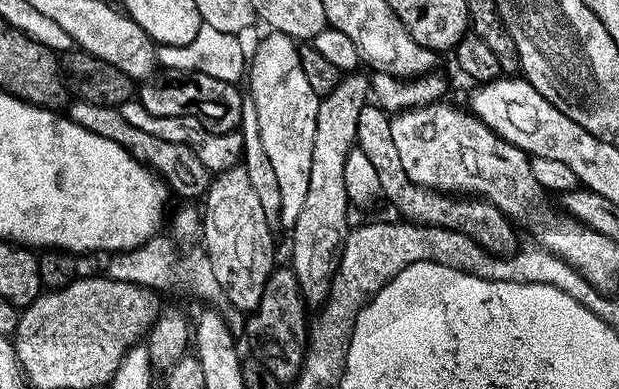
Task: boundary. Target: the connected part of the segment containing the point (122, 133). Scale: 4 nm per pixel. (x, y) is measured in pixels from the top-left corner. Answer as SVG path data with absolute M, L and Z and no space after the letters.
M78 100L72 101L72 103L71 111L69 111L72 122L97 136L105 136L105 140L113 140L113 144L121 144L121 148L125 148L125 152L132 154L138 162L151 167L167 183L168 191L175 193L176 190L179 194L206 195L209 178L201 160L197 160L197 152L193 152L193 148L189 148L185 144L173 144L173 140L161 140L157 136L151 135L150 132L136 128L134 124L129 124L129 120L121 117L114 106L102 106Z

